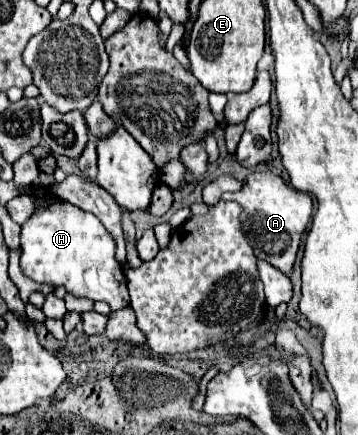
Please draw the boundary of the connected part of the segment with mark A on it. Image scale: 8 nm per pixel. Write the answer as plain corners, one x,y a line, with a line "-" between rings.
255,171
247,177
247,183
243,185
241,191
223,193
221,199
237,201
243,207
241,223
245,229
245,237
255,251
255,257
271,263
285,275
291,275
301,245
301,237
311,219
313,211
311,197
305,193
297,193
291,185
287,185
281,179
281,175
275,175
271,171

